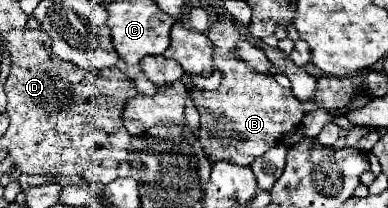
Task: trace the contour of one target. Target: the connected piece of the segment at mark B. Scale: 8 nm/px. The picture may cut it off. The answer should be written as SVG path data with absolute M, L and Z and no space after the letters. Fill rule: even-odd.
M230 18L214 22L208 32L208 38L214 46L212 56L218 68L222 70L222 82L220 88L214 92L194 88L192 98L194 98L194 106L200 112L198 140L202 142L204 152L212 164L220 160L228 160L240 166L250 166L256 156L264 154L270 146L280 142L288 132L296 130L306 112L319 108L326 110L344 108L350 104L356 92L360 92L360 88L366 86L364 76L348 76L348 78L326 76L318 79L313 99L301 102L292 94L292 90L282 88L274 80L274 76L258 74L246 62L236 58L234 44L242 40L236 22L232 22Z

